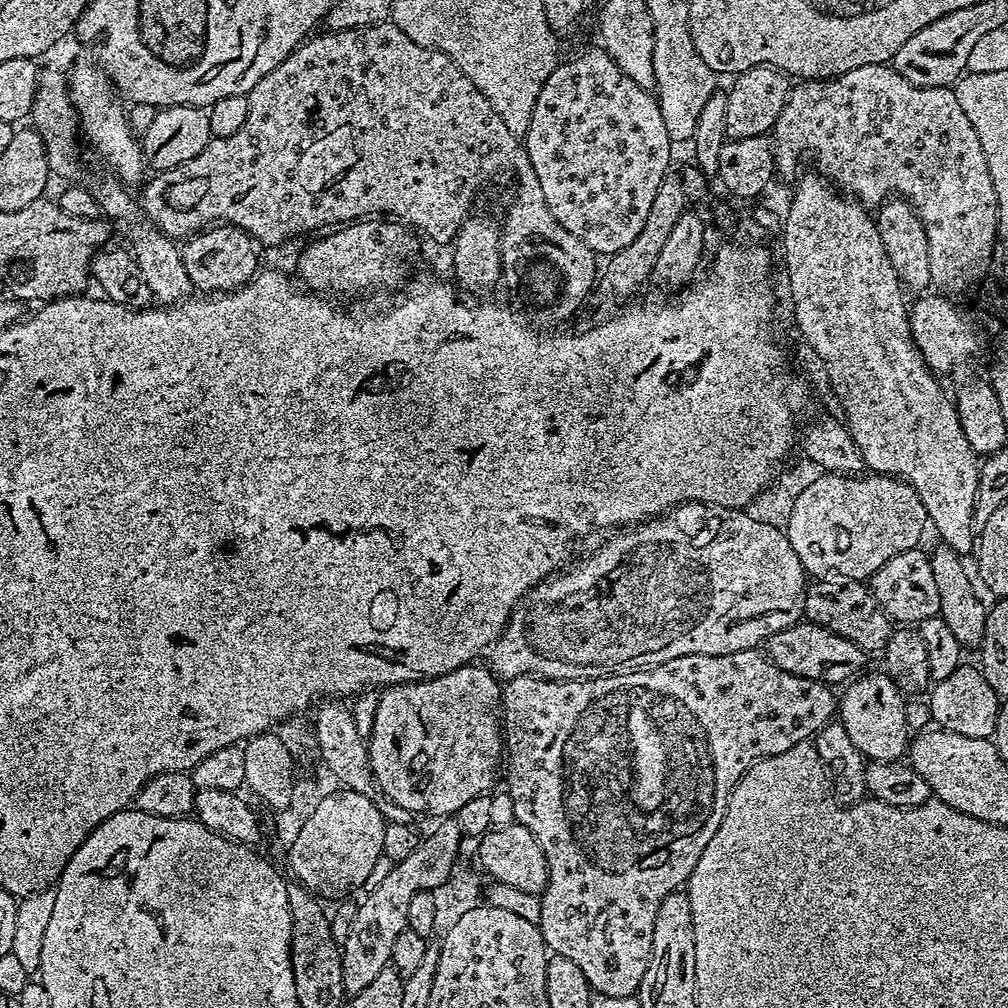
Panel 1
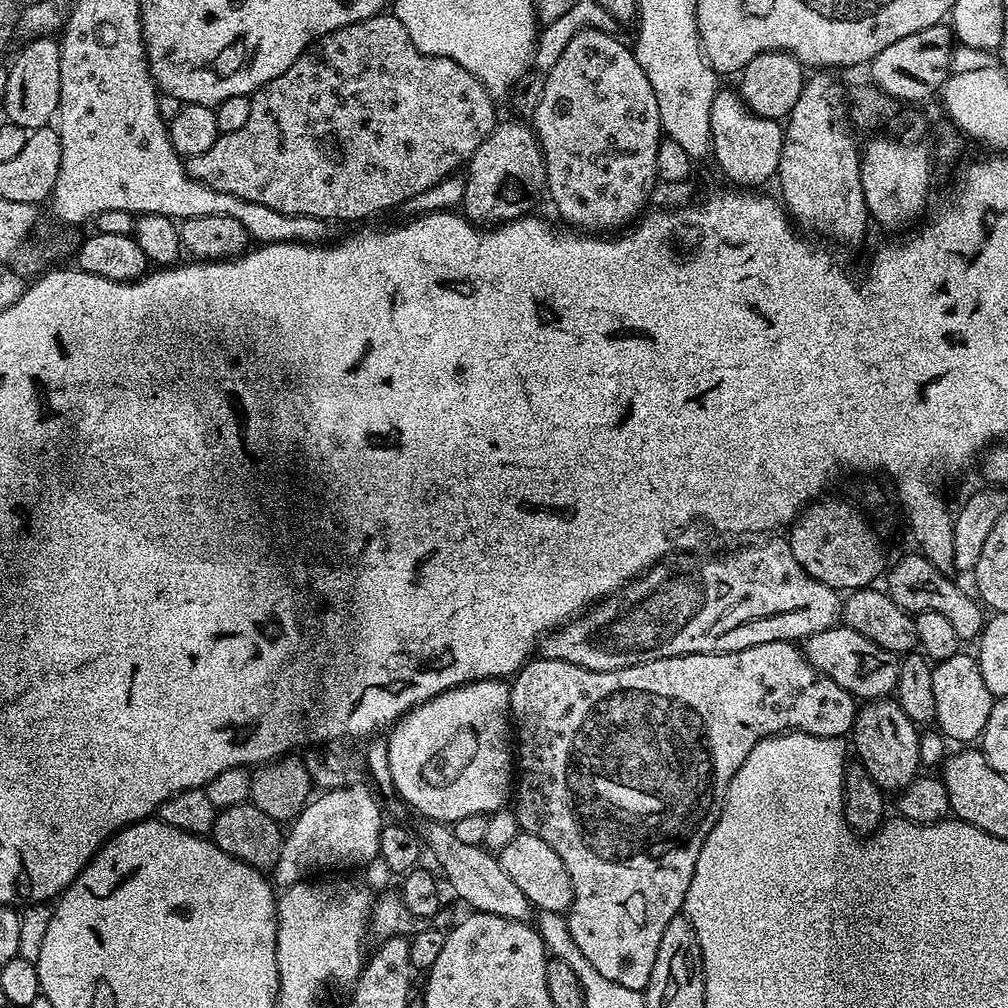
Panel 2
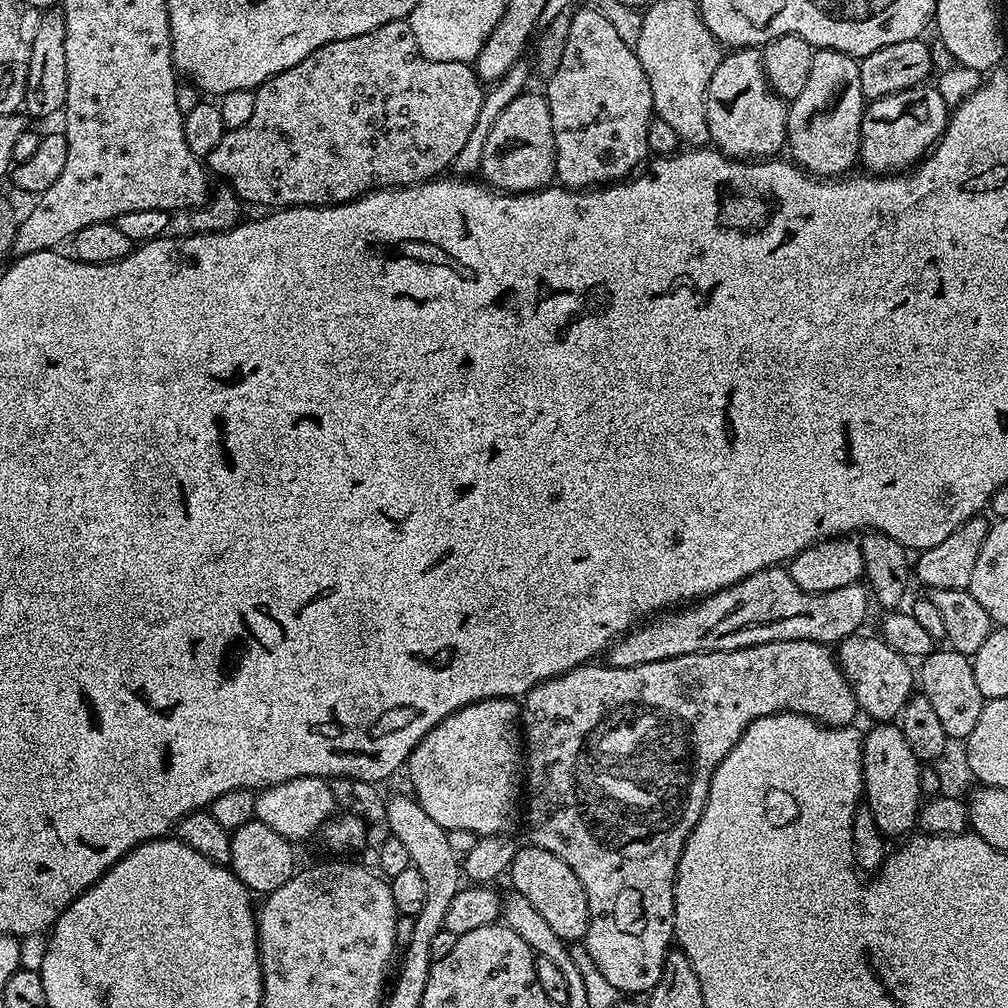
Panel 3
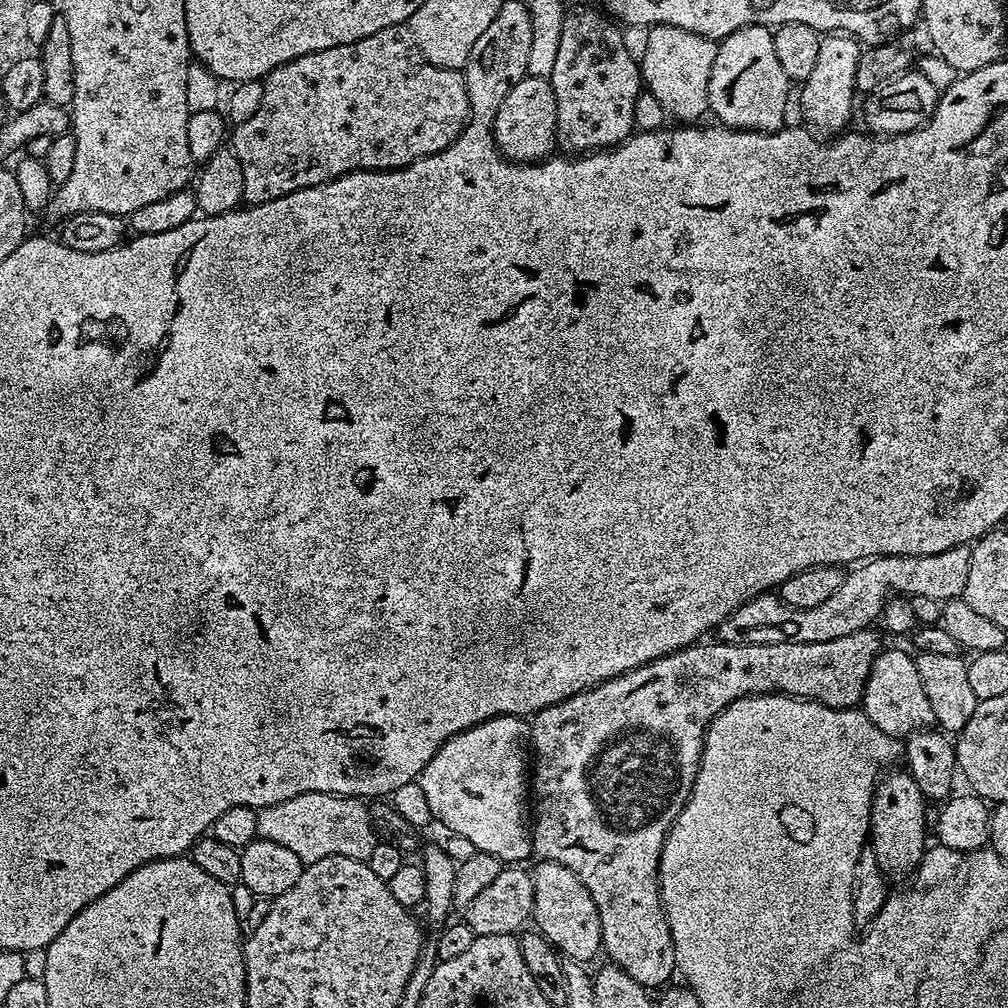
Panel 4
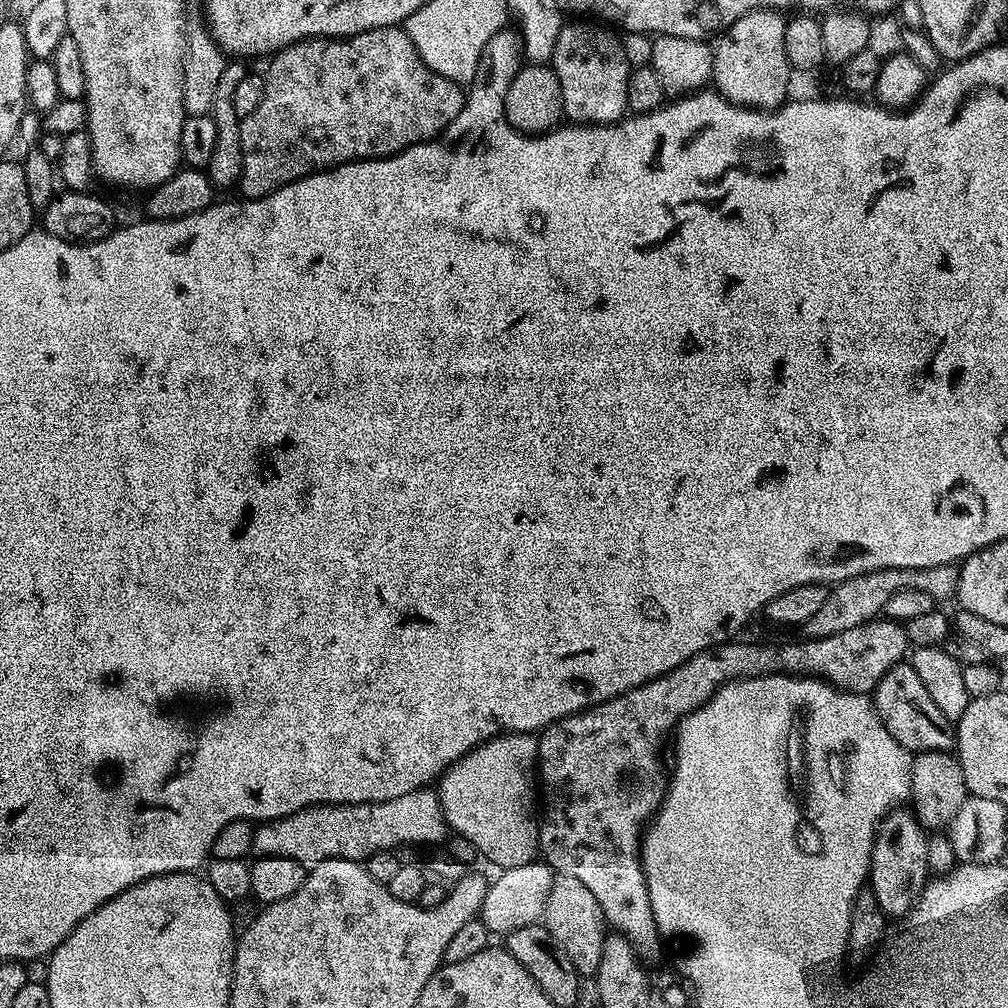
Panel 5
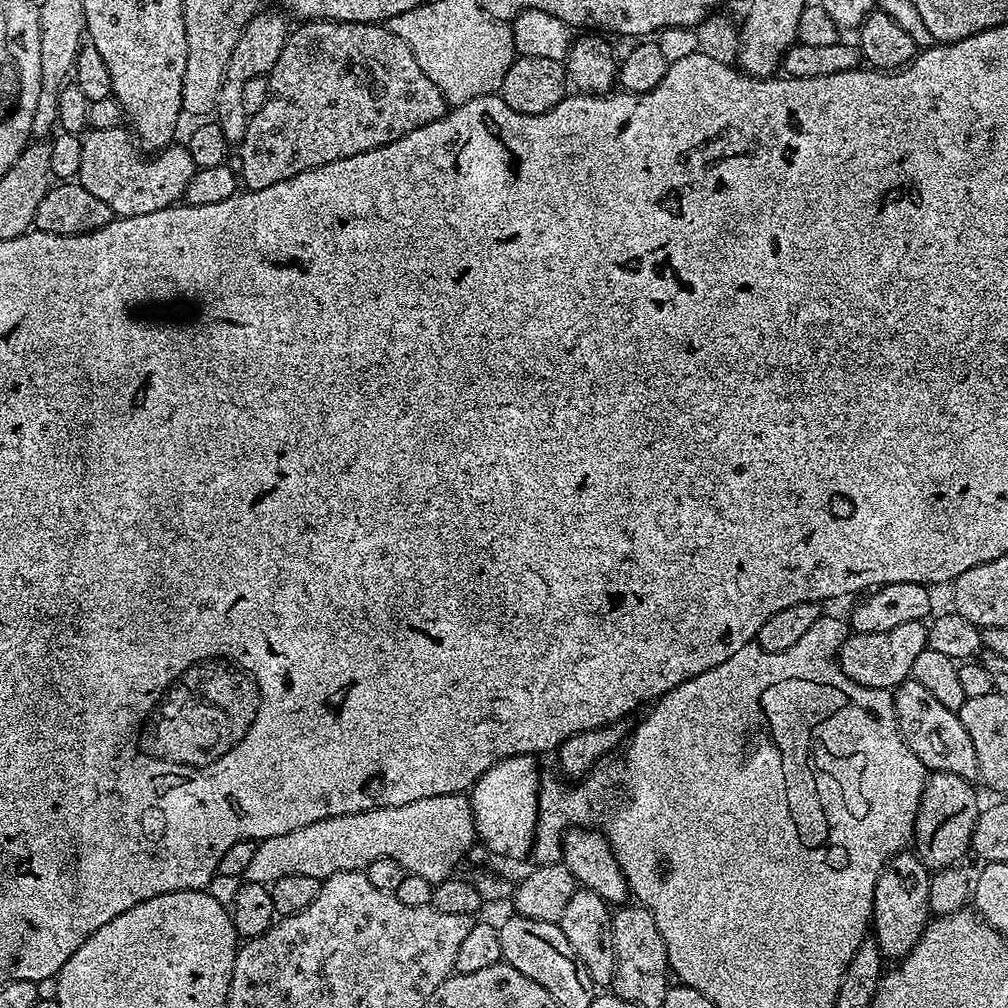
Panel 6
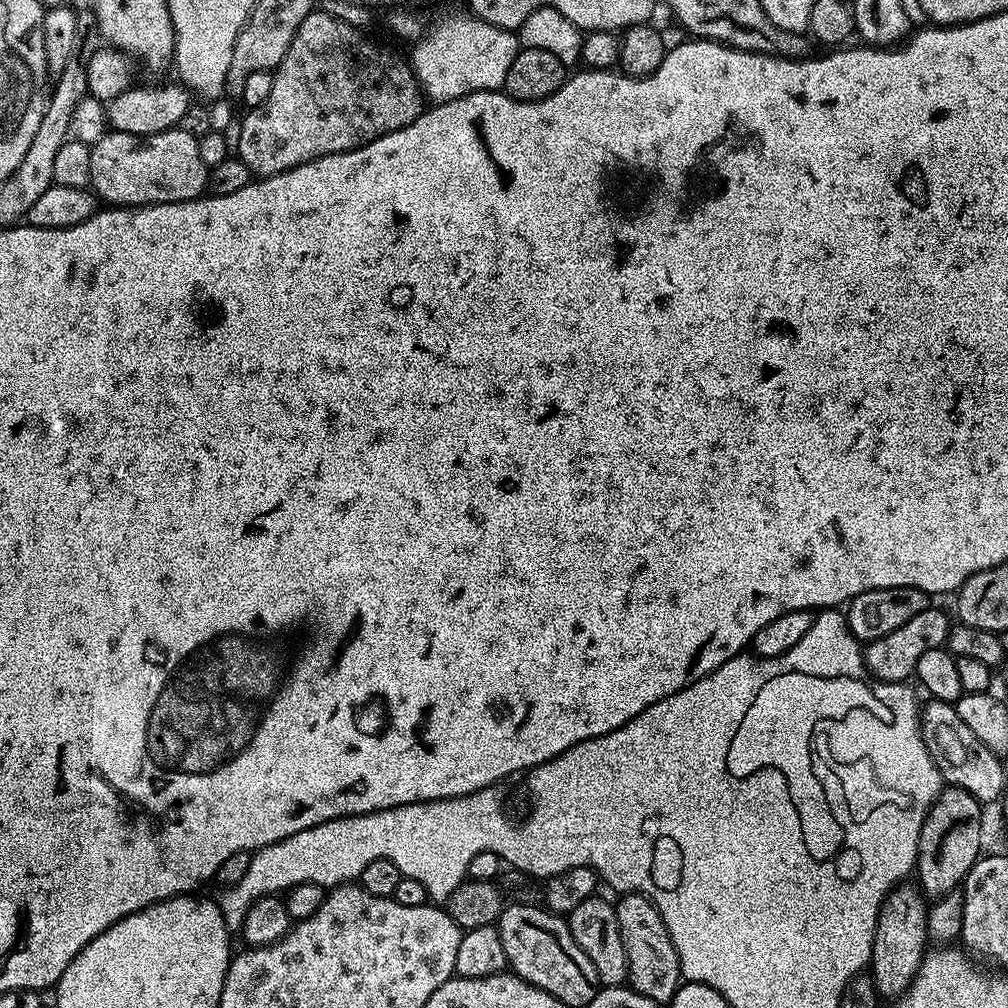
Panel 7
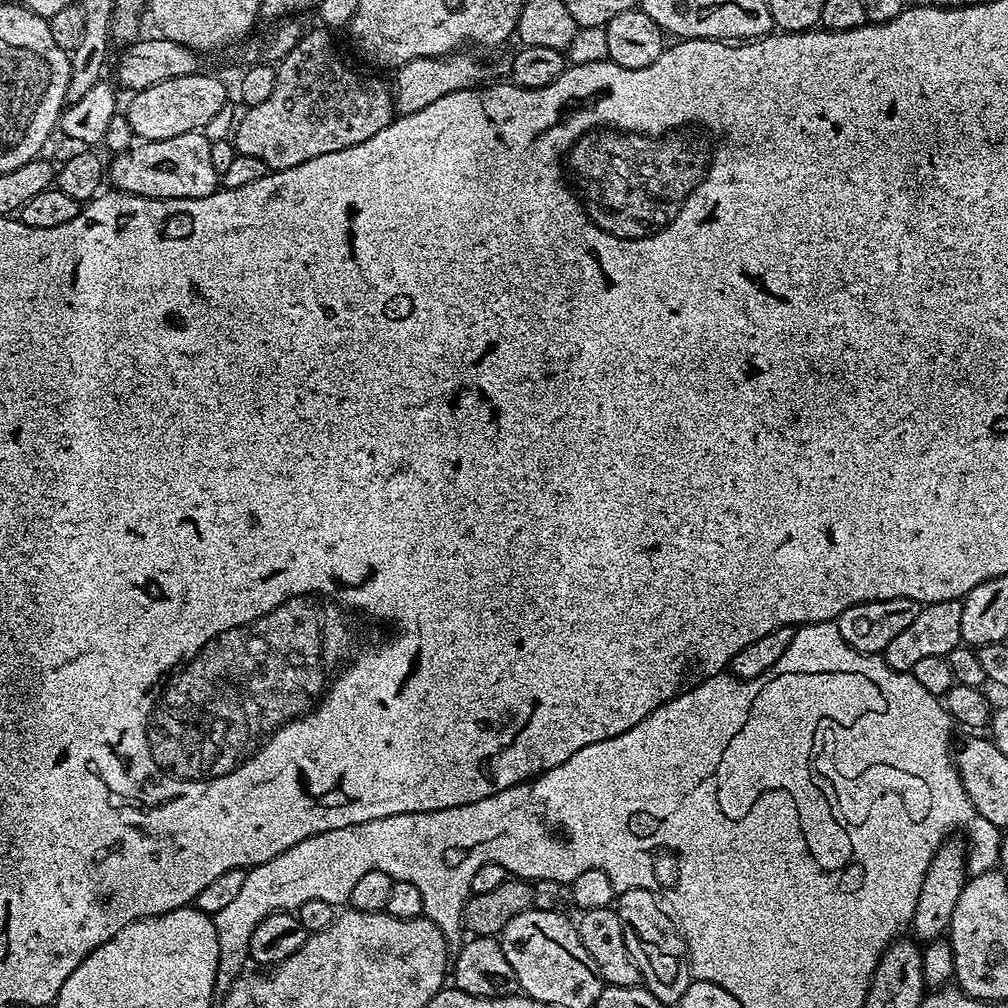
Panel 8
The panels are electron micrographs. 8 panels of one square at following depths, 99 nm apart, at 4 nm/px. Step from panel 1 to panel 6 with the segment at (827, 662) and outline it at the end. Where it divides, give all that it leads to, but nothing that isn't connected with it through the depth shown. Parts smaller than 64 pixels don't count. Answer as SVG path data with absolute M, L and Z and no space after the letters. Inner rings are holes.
M911 678L903 680L892 692L892 705L896 711L895 727L925 769L958 774L969 782L977 779L978 756L974 754L973 743L970 742L970 736L966 734L959 715L946 710L946 706L942 706L942 702L938 702L938 698L934 698L934 694L926 690L926 686Z

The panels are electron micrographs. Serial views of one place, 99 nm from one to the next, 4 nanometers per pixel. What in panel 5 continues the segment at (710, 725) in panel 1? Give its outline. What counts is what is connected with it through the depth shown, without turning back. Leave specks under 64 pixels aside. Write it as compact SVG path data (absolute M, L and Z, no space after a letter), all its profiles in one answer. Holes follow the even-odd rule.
M887 618L869 620L862 626L854 626L854 630L842 630L842 634L833 636L821 636L819 638L808 638L805 644L788 644L780 652L780 664L785 673L807 674L812 678L828 681L843 692L858 692L861 694L875 693L876 683L894 667L901 663L909 651L908 633L903 623ZM729 642L720 645L715 650L700 652L694 658L690 658L682 666L678 666L673 672L668 672L665 676L660 676L656 680L642 685L640 688L631 688L628 692L616 696L612 700L605 700L589 707L586 712L576 712L573 716L562 718L558 723L551 724L543 729L538 736L538 780L544 783L544 816L540 820L540 850L539 855L543 863L549 864L559 875L578 878L594 898L598 898L598 906L602 906L604 918L609 929L615 930L632 945L641 961L656 960L660 956L662 941L660 931L654 922L654 914L650 906L650 894L644 878L644 867L640 865L640 842L642 839L642 826L647 825L660 809L660 804L664 801L666 791L666 768L660 765L660 743L664 740L664 735L671 733L677 723L689 716L695 708L701 708L711 696L723 684L728 684L732 680L743 680L749 676L766 676L773 671L776 664L776 652L772 648L759 648L756 644L736 644L740 642Z

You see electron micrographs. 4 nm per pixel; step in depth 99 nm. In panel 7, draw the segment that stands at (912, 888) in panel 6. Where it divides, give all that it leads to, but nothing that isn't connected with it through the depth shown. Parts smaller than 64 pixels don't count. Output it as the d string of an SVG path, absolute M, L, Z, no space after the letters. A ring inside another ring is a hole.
M908 887L893 889L884 901L878 918L870 961L870 979L876 985L876 995L880 998L899 998L907 992L929 947L928 908L925 897L915 887Z

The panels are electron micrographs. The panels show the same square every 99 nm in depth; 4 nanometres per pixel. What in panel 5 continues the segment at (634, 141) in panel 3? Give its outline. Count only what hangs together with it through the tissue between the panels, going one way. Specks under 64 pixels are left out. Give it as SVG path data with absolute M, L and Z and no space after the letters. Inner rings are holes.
M565 23L558 34L558 42L554 42L550 61L562 90L563 115L578 124L614 124L629 111L627 82L630 65L622 39L607 32L612 31L607 27L596 24Z

